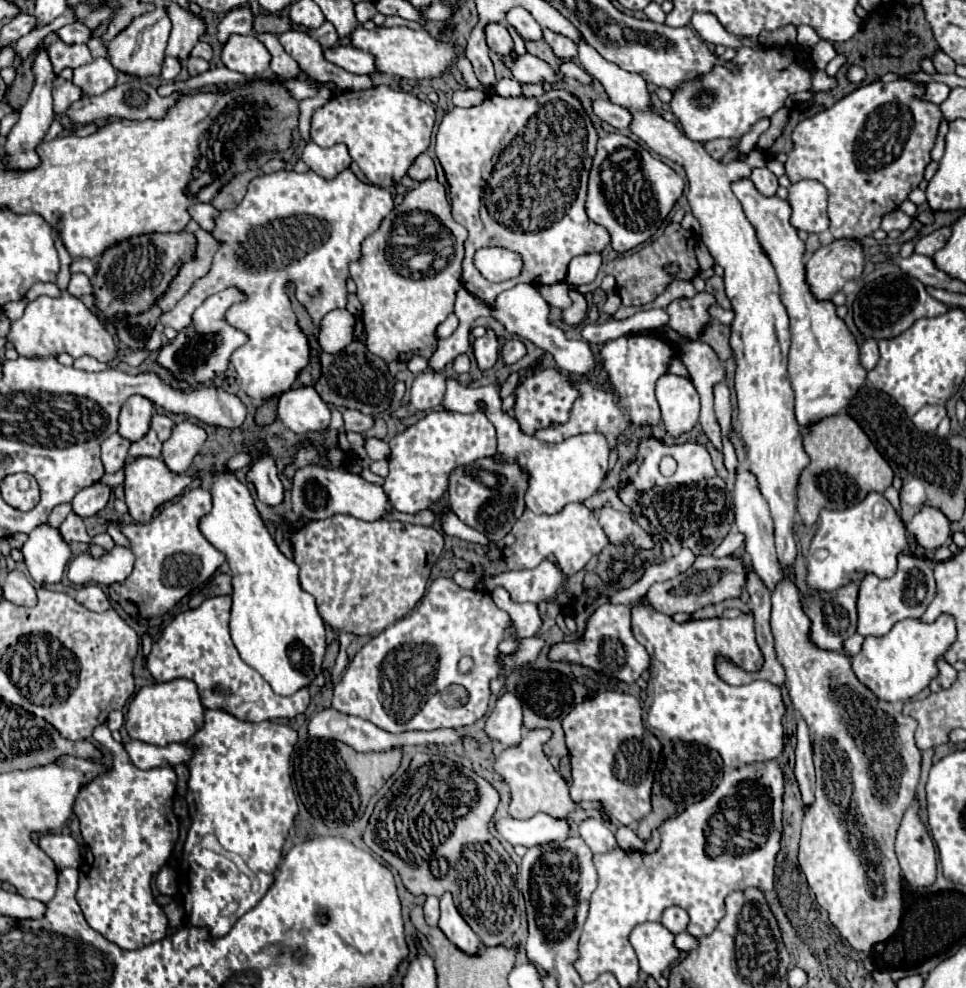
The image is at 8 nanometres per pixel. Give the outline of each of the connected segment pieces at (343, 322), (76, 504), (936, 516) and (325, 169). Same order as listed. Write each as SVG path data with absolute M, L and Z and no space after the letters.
M334 309L322 317L318 343L326 353L342 351L354 339L356 319L348 309Z
M96 481L90 487L84 487L72 499L72 507L80 517L90 517L90 515L96 515L100 509L106 507L110 495L112 495L112 487L102 483L102 481Z
M924 507L908 523L908 531L924 549L938 549L950 537L950 521L942 511L934 507Z
M308 143L304 147L304 153L302 153L302 161L318 175L326 177L326 179L332 179L334 175L338 175L340 171L344 171L352 159L348 155L348 149L338 143L338 145L332 145L328 149L324 147L318 147L316 143Z

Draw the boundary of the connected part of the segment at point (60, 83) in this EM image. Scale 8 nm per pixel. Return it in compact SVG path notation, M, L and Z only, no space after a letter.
M56 77L54 79L54 87L52 87L52 97L54 97L54 113L62 115L62 125L64 129L70 129L72 123L64 117L64 111L66 107L72 103L72 101L78 101L82 99L82 91L72 83L72 81L66 81L62 77Z

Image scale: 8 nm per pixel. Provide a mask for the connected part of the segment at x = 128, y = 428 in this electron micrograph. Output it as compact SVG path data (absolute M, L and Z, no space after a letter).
M132 395L120 411L118 419L118 433L130 441L138 441L146 435L152 417L152 401L142 395Z

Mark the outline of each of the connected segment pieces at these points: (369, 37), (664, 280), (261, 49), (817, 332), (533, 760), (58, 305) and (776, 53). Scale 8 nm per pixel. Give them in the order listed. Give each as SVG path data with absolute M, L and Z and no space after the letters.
M362 25L350 35L350 45L374 55L376 71L398 75L404 79L424 79L424 77L440 77L456 57L456 47L450 43L442 43L436 37L430 37L424 29L408 29L408 27L376 27L374 31L364 29Z
M670 223L656 241L648 243L646 247L642 247L642 249L638 249L638 251L626 255L626 257L618 257L618 259L614 259L610 263L604 263L602 269L600 269L600 273L598 273L598 277L596 277L596 281L590 283L590 285L580 285L578 291L590 293L590 291L594 291L600 285L600 281L602 281L604 275L612 275L616 279L616 291L618 291L618 295L620 295L620 299L622 299L624 305L638 307L638 305L652 303L658 295L664 293L664 289L674 279L672 275L668 275L662 269L662 265L666 265L666 263L678 263L680 265L680 271L676 275L678 279L694 279L698 275L700 269L698 269L698 263L696 263L694 247L696 247L696 235L692 231L682 229L680 223Z
M230 35L222 45L222 63L242 75L260 75L270 65L270 53L254 35Z
M748 177L734 181L732 193L742 203L748 221L756 229L762 251L768 255L776 269L780 281L780 299L790 315L792 345L788 355L788 373L792 389L796 393L796 419L800 425L808 425L836 415L850 405L850 401L866 383L868 371L860 365L856 337L836 315L836 305L830 299L816 299L810 291L810 285L806 281L806 245L790 223L790 203L776 195L762 195Z
M532 729L522 737L522 741L518 745L504 749L502 755L496 759L494 769L496 769L498 775L502 775L508 781L510 791L512 791L512 801L510 801L510 807L508 807L510 817L528 819L528 817L532 817L540 811L548 813L548 815L554 815L554 817L566 817L570 811L580 807L580 803L574 803L570 799L566 781L550 765L548 757L542 751L544 743L550 737L552 737L550 729Z
M64 291L58 299L38 297L28 303L24 315L12 323L8 341L16 347L22 357L28 359L46 359L58 357L60 353L68 353L72 359L90 355L106 363L116 355L114 337L104 329L100 319L90 309L80 299L72 297L68 291Z
M794 45L790 49L748 49L740 47L738 55L734 57L734 63L740 67L740 73L734 75L726 67L714 67L710 75L702 75L690 83L684 83L680 89L674 91L674 99L670 103L672 113L678 117L682 123L686 137L692 141L712 141L712 139L734 139L742 137L744 133L750 131L750 127L762 119L774 115L780 107L784 107L784 101L788 95L798 93L798 91L808 91L810 89L810 75L812 75L812 63L808 61L804 51L798 51Z

